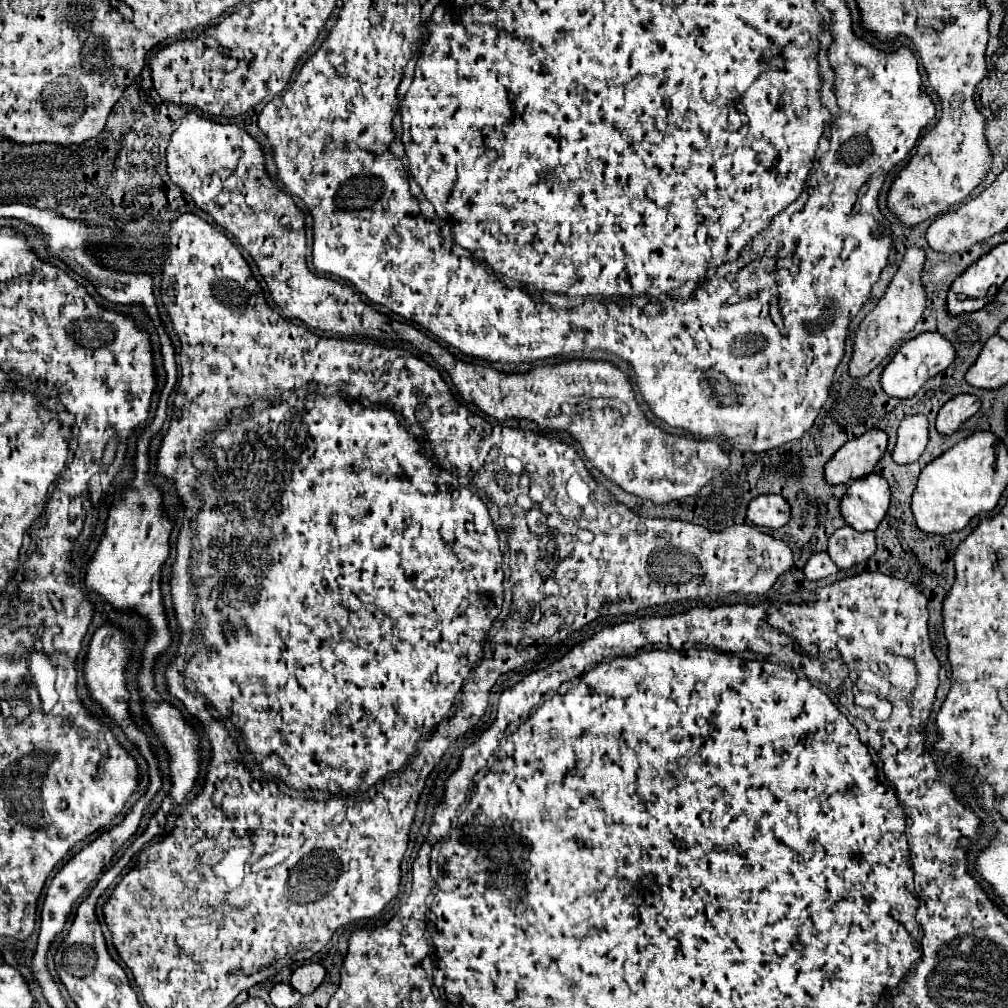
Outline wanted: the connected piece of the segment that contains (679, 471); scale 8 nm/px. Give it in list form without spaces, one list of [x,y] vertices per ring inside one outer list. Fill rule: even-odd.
[[[398,323],[396,329],[398,335],[402,335],[402,341],[432,355],[432,359],[448,371],[464,401],[474,401],[496,421],[530,419],[540,427],[570,433],[580,443],[592,467],[636,497],[658,505],[692,497],[730,463],[716,441],[692,439],[678,443],[674,435],[654,427],[636,403],[628,377],[606,361],[572,359],[552,366],[535,367],[524,373],[507,373],[492,367],[480,369],[472,363],[466,365],[458,361],[452,353],[412,325]],[[600,397],[616,401],[592,401]],[[676,455],[684,455],[686,463],[678,465]]]

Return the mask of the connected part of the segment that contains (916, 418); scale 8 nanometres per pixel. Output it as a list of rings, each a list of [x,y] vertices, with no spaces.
[[[910,415],[898,427],[898,441],[894,447],[894,461],[900,465],[916,461],[928,443],[928,419],[924,415]]]

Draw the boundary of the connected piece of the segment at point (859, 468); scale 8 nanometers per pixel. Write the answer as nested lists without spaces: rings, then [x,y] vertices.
[[[882,429],[866,431],[864,435],[844,443],[826,465],[826,481],[830,485],[840,485],[864,479],[884,455],[886,443],[888,435]]]

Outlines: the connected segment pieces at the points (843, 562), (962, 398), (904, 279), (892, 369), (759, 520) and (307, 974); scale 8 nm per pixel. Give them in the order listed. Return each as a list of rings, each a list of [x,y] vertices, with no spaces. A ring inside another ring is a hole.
[[[850,525],[836,529],[828,539],[828,553],[840,569],[848,569],[856,563],[870,559],[876,551],[874,533],[854,531]]]
[[[956,395],[944,403],[938,413],[936,429],[942,435],[952,435],[968,417],[972,417],[980,409],[980,399],[976,395]]]
[[[912,247],[906,251],[892,283],[888,285],[884,297],[878,305],[864,317],[856,331],[854,339],[854,357],[850,361],[850,375],[864,377],[868,375],[890,351],[898,341],[904,341],[908,333],[914,329],[914,323],[922,317],[926,309],[926,291],[922,285],[922,267],[926,261],[926,253],[920,247]]]
[[[922,333],[910,341],[906,341],[898,353],[894,355],[894,359],[886,365],[886,369],[882,371],[882,389],[892,395],[892,397],[900,397],[900,399],[908,399],[912,397],[930,377],[938,375],[940,371],[944,371],[946,367],[950,367],[956,359],[956,349],[954,345],[940,333]]]
[[[758,495],[748,505],[748,519],[760,527],[780,529],[790,521],[790,505],[782,495]]]
[[[306,963],[292,973],[292,987],[302,995],[312,993],[324,979],[326,969],[320,963]]]

